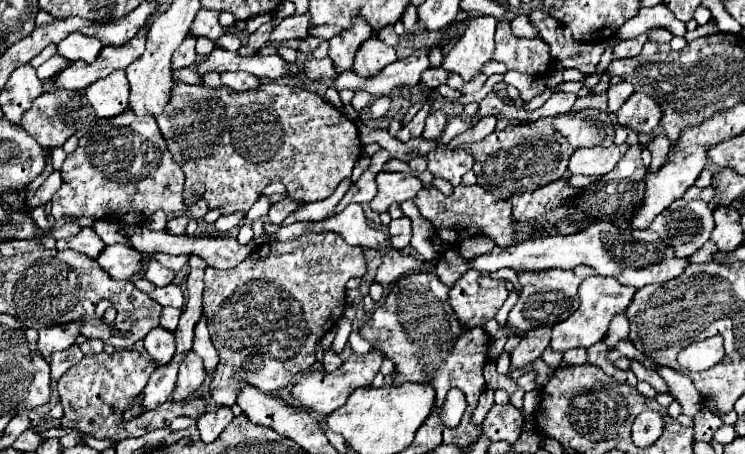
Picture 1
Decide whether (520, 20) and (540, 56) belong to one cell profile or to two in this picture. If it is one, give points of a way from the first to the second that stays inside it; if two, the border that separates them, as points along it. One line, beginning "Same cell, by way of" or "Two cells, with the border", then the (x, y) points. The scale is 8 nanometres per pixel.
Two cells, with the border (511, 17), (511, 30), (513, 31), (513, 34), (516, 35), (516, 37), (535, 39), (539, 36)

